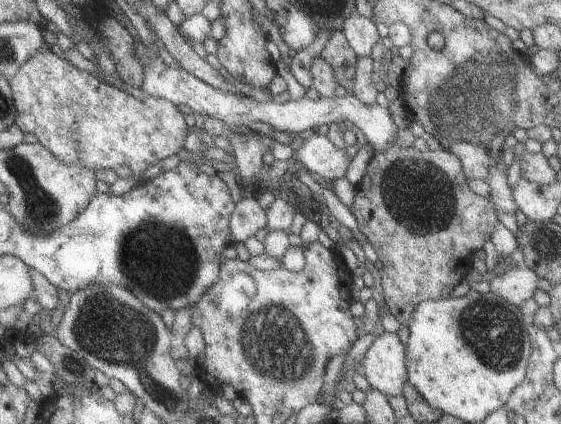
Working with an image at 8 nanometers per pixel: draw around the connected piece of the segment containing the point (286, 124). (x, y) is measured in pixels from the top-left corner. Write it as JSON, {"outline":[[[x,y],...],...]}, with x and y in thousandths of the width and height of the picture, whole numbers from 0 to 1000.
{"outline":[[[258,113],[260,130],[267,137],[267,151],[255,158],[257,172],[246,210],[250,224],[273,231],[292,231],[316,250],[319,243],[332,248],[335,257],[355,267],[360,276],[392,283],[399,295],[417,295],[417,300],[442,300],[447,290],[467,285],[478,290],[488,307],[510,309],[517,318],[542,318],[561,307],[569,295],[606,290],[620,283],[626,295],[638,300],[649,316],[668,358],[702,344],[702,318],[711,300],[702,292],[699,276],[692,269],[688,252],[674,245],[647,245],[627,222],[610,229],[585,226],[554,236],[542,226],[531,236],[513,236],[508,243],[497,241],[458,241],[446,226],[417,224],[406,217],[381,210],[367,200],[362,191],[349,186],[342,175],[332,172],[324,160],[301,158],[292,151],[285,134],[271,127]]]}

